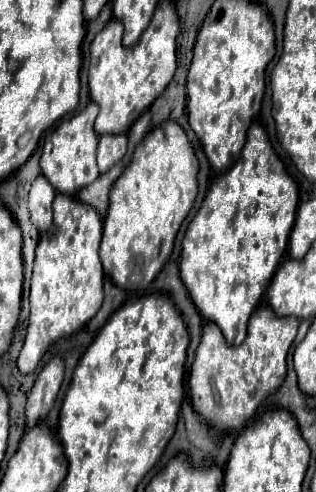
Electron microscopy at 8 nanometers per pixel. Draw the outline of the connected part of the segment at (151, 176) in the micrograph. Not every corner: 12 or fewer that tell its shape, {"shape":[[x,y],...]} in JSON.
{"shape":[[175,121],[151,129],[111,189],[101,263],[147,289],[197,197]]}

